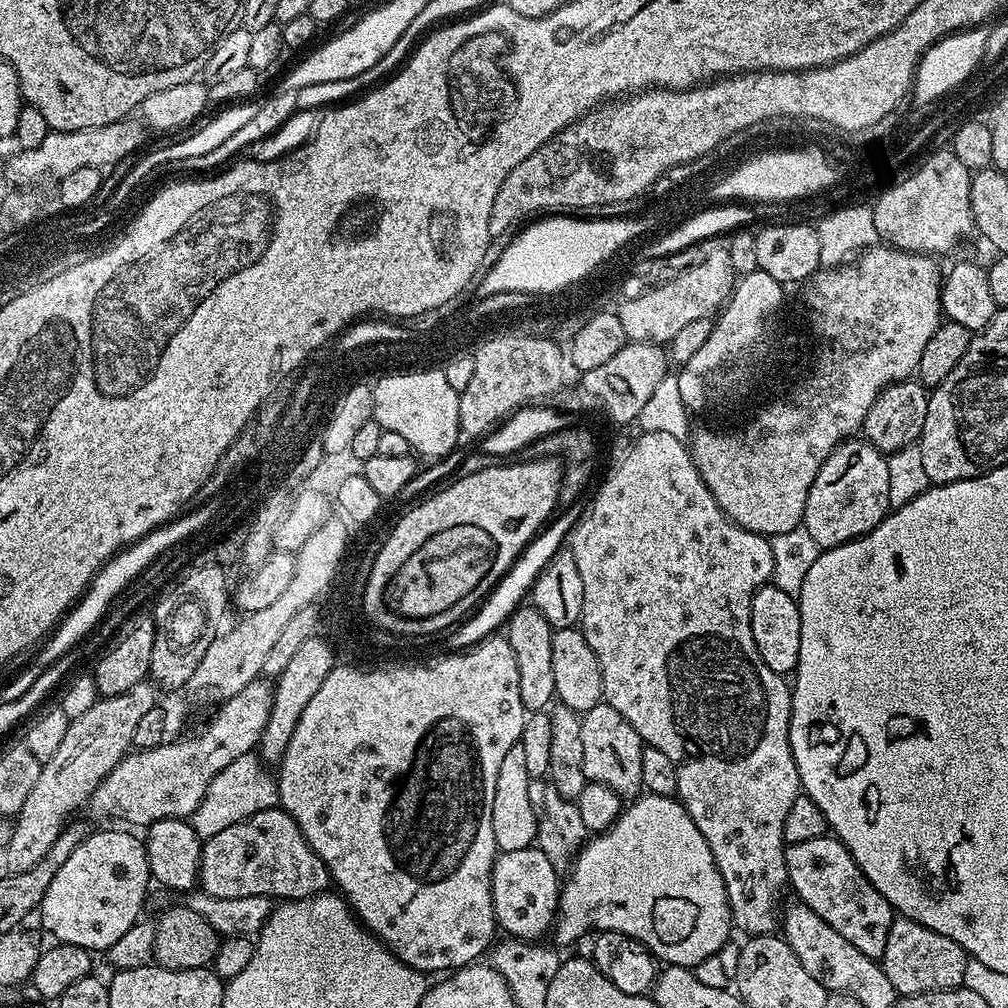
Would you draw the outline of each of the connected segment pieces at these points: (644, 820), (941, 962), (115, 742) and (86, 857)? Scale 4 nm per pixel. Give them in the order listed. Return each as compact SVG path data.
M640 794L631 801L632 804L621 811L617 820L612 823L607 830L602 833L593 835L576 853L570 867L567 869L566 879L563 881L560 890L560 902L558 905L558 915L554 921L554 933L556 932L556 940L560 944L572 944L587 928L596 928L597 933L602 932L621 932L630 938L634 938L638 942L642 942L650 951L657 961L663 962L668 966L678 968L692 968L700 964L703 960L708 960L719 953L720 948L729 943L730 936L728 931L733 931L734 925L732 915L728 909L728 899L726 898L726 886L722 882L722 874L718 870L718 866L714 862L714 854L710 854L710 846L706 842L706 838L702 838L702 834L698 830L698 826L694 826L694 822L690 818L690 814L680 803L679 799L672 796L655 796L651 794Z
M897 915L890 926L890 934L886 934L886 950L878 963L886 978L890 978L890 986L894 986L897 994L913 996L961 987L966 978L966 962L969 958L967 950L958 946L954 938L946 938L946 934L938 934L938 930L922 926L922 922Z
M155 683L136 684L117 696L105 696L97 699L86 714L69 723L62 744L54 756L42 764L38 774L38 782L34 782L34 790L26 794L26 802L22 802L22 810L17 812L12 824L12 833L8 844L2 850L4 864L9 873L28 872L42 858L46 858L46 850L54 846L69 823L71 812L87 805L92 798L92 791L99 786L118 766L123 756L132 748L134 729L138 727L138 718L146 715L146 710L157 707Z
M93 831L74 850L74 854L70 854L70 858L62 862L62 870L54 874L54 882L50 882L40 903L38 917L44 923L45 930L52 934L53 941L82 946L93 954L103 953L141 919L140 907L144 904L148 884L150 885L148 852L141 837L131 836L128 832Z

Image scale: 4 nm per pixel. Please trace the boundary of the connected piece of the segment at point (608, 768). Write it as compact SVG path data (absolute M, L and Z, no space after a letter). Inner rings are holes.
M606 702L595 704L581 715L583 772L585 779L593 784L610 786L621 798L632 798L642 788L642 752L645 743L639 734Z

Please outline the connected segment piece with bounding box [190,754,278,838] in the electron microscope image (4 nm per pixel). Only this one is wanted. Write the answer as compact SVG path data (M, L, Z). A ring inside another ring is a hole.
M247 754L230 762L221 772L217 772L205 790L199 806L192 811L190 817L192 829L196 831L197 836L213 836L218 834L218 830L235 824L238 820L245 820L255 812L277 807L275 779L271 775L268 777L268 772L263 766L265 767L259 755Z

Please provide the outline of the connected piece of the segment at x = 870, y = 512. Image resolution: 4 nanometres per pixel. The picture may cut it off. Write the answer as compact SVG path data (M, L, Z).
M849 438L830 454L806 498L802 527L814 538L816 548L837 548L867 536L890 511L888 456L864 438Z

